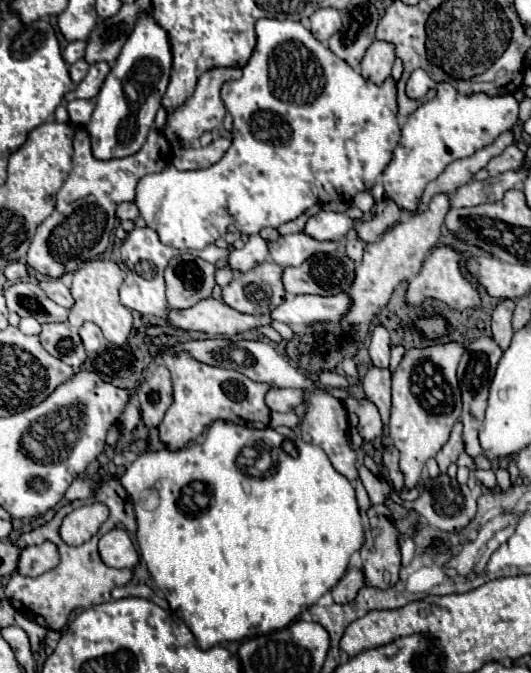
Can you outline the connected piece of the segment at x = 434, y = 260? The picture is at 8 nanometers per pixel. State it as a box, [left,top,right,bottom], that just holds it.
[408,247,480,309]

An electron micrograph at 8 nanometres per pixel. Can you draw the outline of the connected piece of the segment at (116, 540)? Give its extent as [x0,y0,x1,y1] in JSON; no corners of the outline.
[98,529,138,569]

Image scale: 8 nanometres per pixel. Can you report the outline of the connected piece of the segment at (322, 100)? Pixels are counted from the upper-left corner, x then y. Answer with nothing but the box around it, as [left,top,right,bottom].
[136,19,400,249]

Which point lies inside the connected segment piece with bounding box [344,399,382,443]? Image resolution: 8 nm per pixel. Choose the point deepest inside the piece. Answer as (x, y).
(369, 426)

